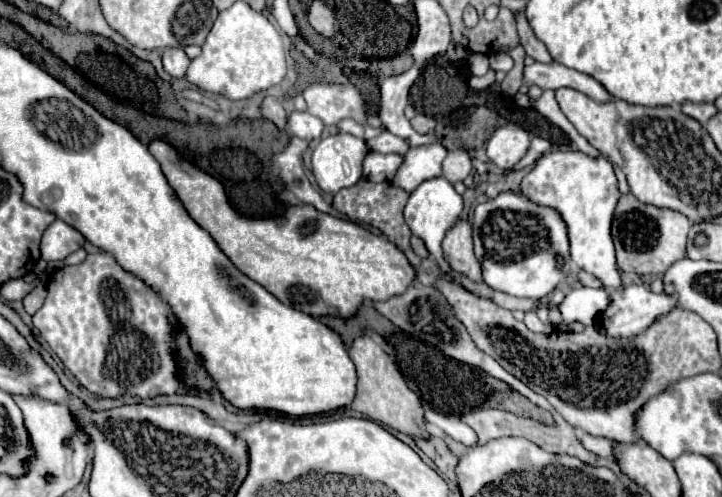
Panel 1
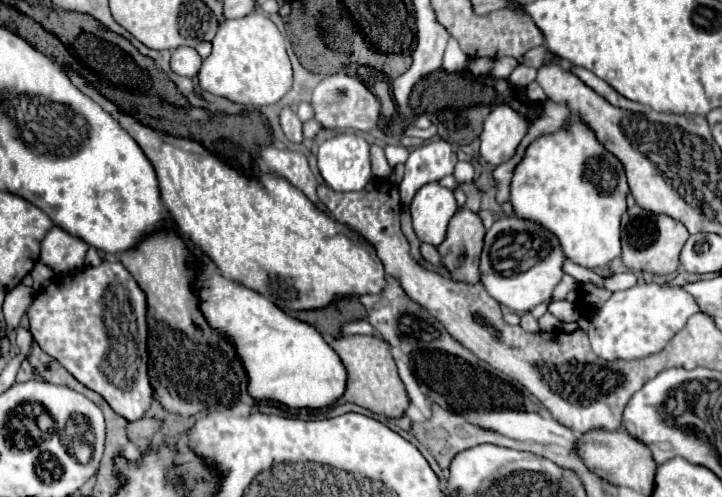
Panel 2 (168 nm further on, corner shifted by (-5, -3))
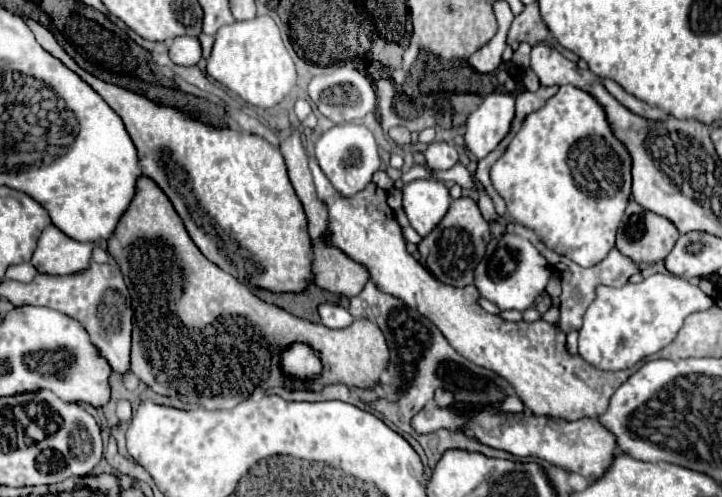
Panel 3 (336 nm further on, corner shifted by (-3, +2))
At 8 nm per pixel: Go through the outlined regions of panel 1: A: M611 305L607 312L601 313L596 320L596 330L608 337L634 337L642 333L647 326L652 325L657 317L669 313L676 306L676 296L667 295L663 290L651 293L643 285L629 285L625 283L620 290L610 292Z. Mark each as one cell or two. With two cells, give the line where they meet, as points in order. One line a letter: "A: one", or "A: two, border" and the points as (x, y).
A: one

